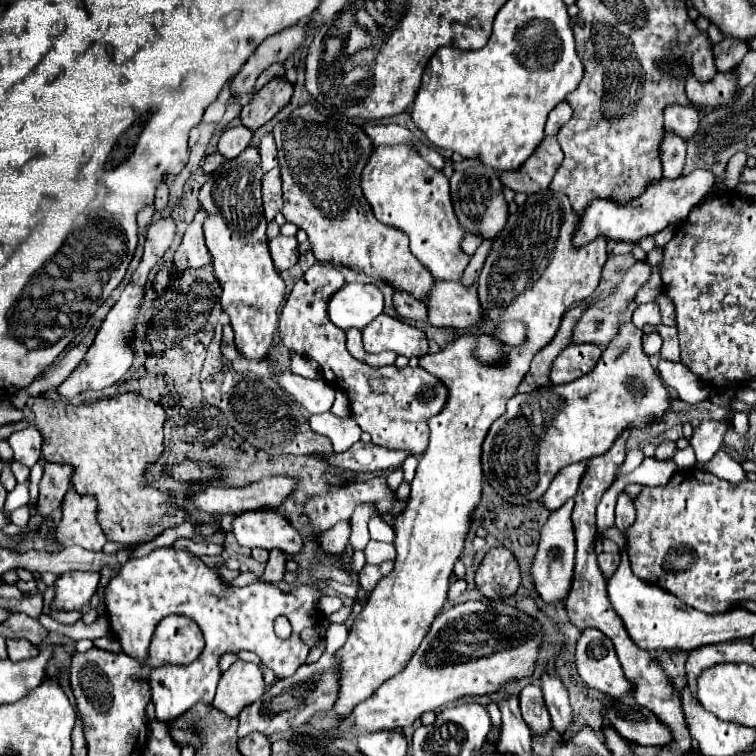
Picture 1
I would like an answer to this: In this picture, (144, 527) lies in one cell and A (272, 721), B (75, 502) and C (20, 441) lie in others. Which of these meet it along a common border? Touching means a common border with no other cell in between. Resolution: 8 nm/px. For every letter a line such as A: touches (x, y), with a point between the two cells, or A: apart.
A: apart
B: touches (95, 511)
C: touches (42, 437)

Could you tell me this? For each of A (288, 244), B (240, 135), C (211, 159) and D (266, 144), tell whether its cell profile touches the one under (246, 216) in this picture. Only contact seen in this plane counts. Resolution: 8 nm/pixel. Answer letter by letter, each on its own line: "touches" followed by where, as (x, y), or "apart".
A: touches (271, 257)
B: touches (239, 153)
C: touches (219, 167)
D: touches (259, 160)

